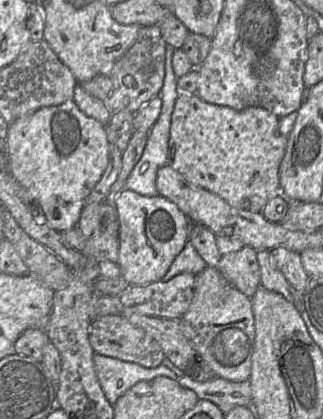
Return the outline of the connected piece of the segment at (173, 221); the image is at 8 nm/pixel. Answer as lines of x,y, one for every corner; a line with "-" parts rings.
126,188
115,198
114,208
119,219
117,264
121,276
129,285
146,285
162,280
189,240
191,222
188,217
163,196
143,196

